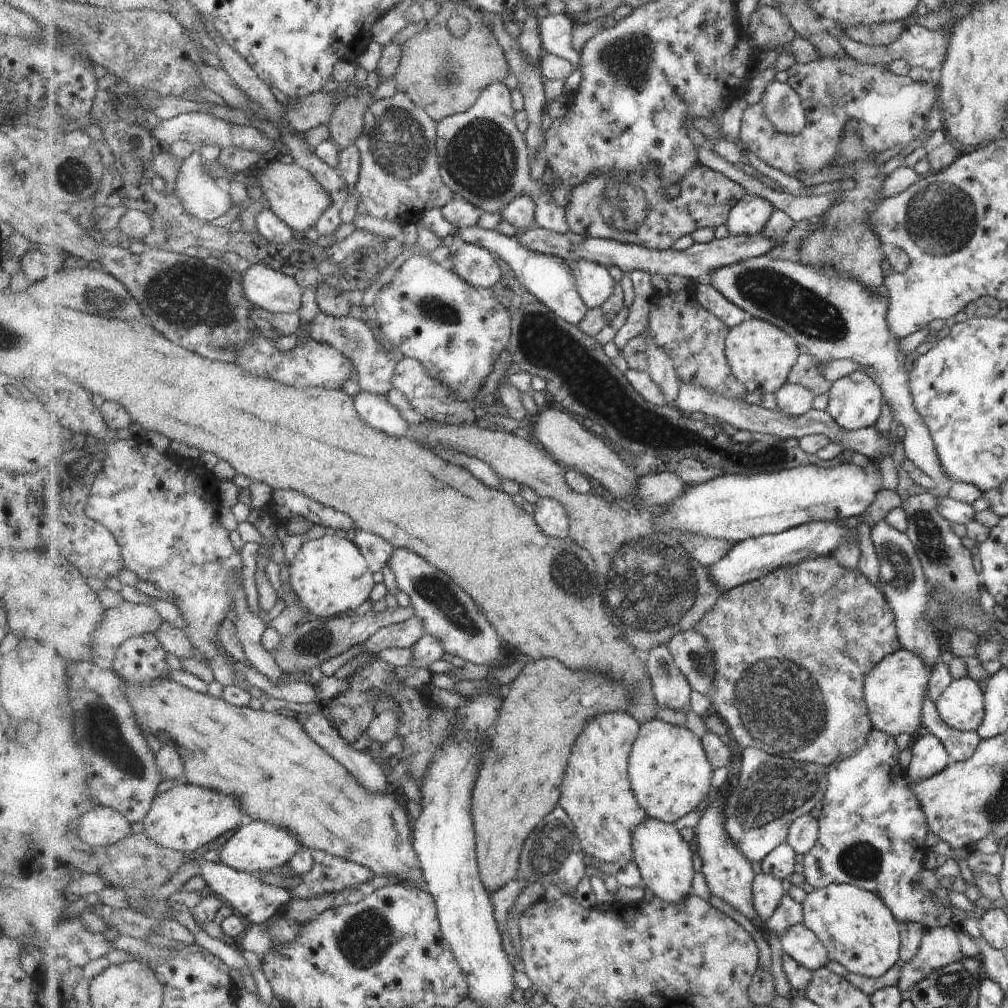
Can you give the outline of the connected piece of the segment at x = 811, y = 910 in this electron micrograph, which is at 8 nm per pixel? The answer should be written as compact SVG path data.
M832 884L807 894L802 907L804 925L824 942L832 960L848 972L875 978L897 964L897 922L876 894L856 886Z

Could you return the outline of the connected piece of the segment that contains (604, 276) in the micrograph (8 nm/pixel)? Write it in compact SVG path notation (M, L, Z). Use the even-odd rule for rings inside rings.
M585 258L569 260L568 263L579 295L589 309L603 307L613 297L615 280L603 264Z

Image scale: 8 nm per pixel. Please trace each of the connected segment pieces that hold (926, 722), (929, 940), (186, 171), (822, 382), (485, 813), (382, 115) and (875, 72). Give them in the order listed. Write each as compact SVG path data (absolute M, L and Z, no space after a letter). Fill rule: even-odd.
M925 690L925 695L923 697L923 702L921 703L921 714L919 716L920 724L927 728L929 732L941 742L944 746L945 752L949 755L949 758L953 762L961 762L968 759L978 745L980 738L977 736L976 731L956 731L950 726L947 726L941 718L938 717L934 703L926 696L927 690Z
M945 926L927 930L921 935L917 954L899 966L900 976L896 987L899 992L910 990L933 970L961 962L963 958L954 928Z
M194 152L183 161L177 178L175 196L181 198L187 212L204 222L213 222L231 210L233 198L203 170L200 152Z
M800 354L797 364L789 375L788 382L794 385L803 385L813 392L815 396L828 394L834 387L834 382L827 380L818 371L819 360L811 358L811 354Z
M525 658L525 666L510 685L510 691L504 700L503 708L493 726L493 738L481 766L481 775L477 779L473 795L474 830L476 847L480 863L480 877L491 897L508 882L518 877L521 851L529 834L539 826L539 822L549 816L559 798L561 784L565 778L565 768L569 756L577 742L577 734L583 732L583 726L589 718L595 718L595 674L569 670L559 660Z
M397 89L391 98L374 101L371 104L365 116L363 134L356 143L361 150L362 166L355 189L369 216L381 220L393 220L397 224L417 224L429 210L443 209L457 197L441 176L436 127L437 123L417 107L403 90Z
M847 55L842 59L819 58L810 63L794 63L788 70L789 79L787 82L796 90L801 97L806 110L808 120L807 126L798 135L788 135L779 132L773 123L764 113L764 106L759 101L750 105L741 118L740 141L749 148L760 160L769 166L779 169L784 174L794 176L800 172L813 174L819 170L826 171L829 166L833 166L836 158L839 157L839 144L845 126L849 120L858 122L857 128L860 138L863 139L866 149L881 153L883 150L893 146L893 144L905 144L919 138L922 146L923 141L929 134L923 132L923 126L927 120L927 114L934 100L937 102L937 84L928 80L927 84L917 83L907 77L894 75L887 66L865 65L857 63L856 60Z

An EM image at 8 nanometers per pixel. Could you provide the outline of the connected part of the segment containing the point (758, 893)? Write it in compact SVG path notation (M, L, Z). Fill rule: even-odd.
M761 872L755 878L753 892L757 912L765 924L782 903L786 890L783 888L783 882L780 878Z

